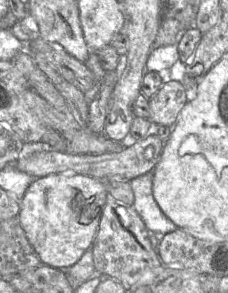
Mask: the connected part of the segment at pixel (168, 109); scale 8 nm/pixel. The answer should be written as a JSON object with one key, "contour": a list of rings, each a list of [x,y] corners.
{"contour":[[[179,81],[163,84],[159,92],[150,99],[150,121],[152,124],[172,127],[188,102],[187,91]]]}

